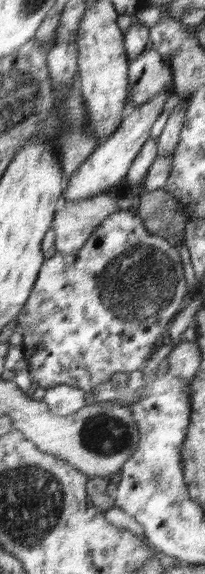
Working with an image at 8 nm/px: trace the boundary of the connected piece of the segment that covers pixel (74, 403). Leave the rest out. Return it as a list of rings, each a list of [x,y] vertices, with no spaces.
[[[59,384],[46,389],[43,401],[45,402],[44,408],[50,414],[61,417],[78,412],[90,402],[86,391],[67,384]]]

